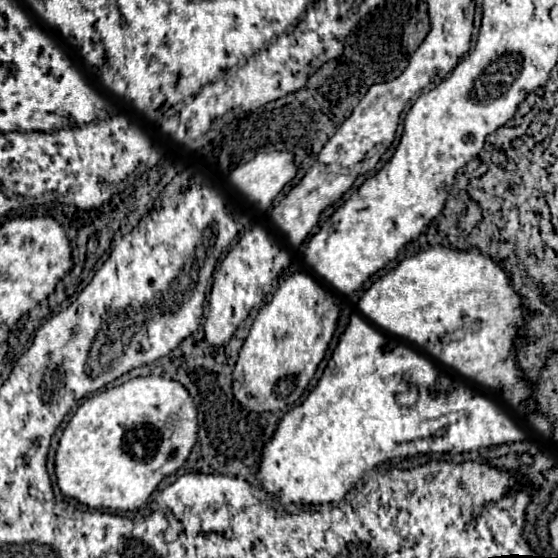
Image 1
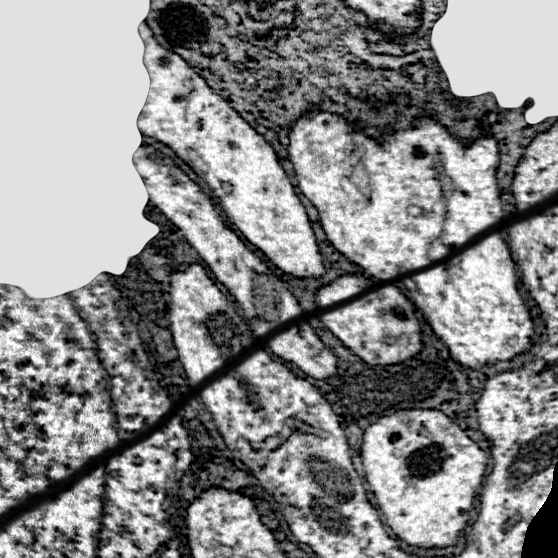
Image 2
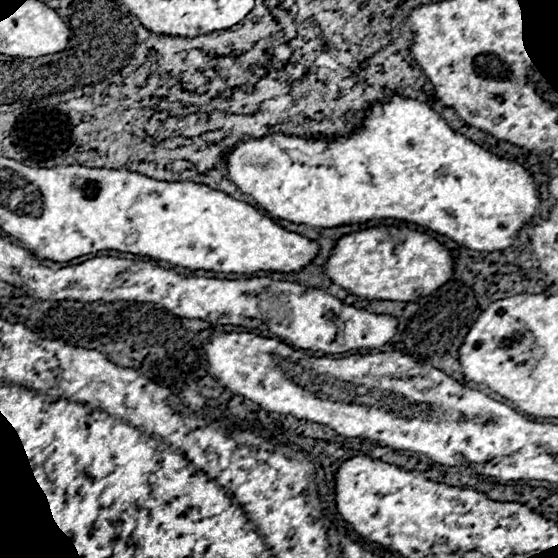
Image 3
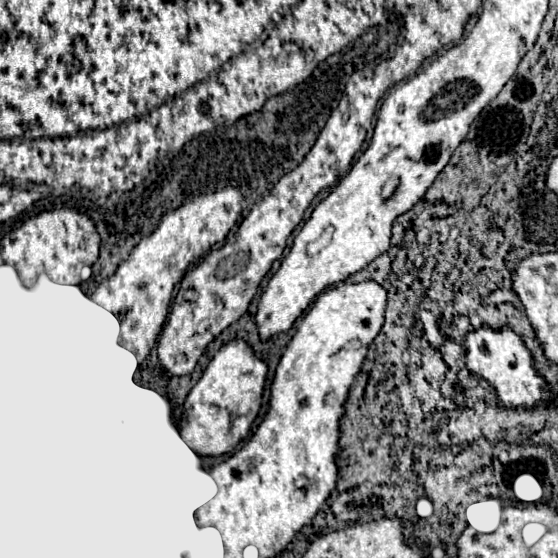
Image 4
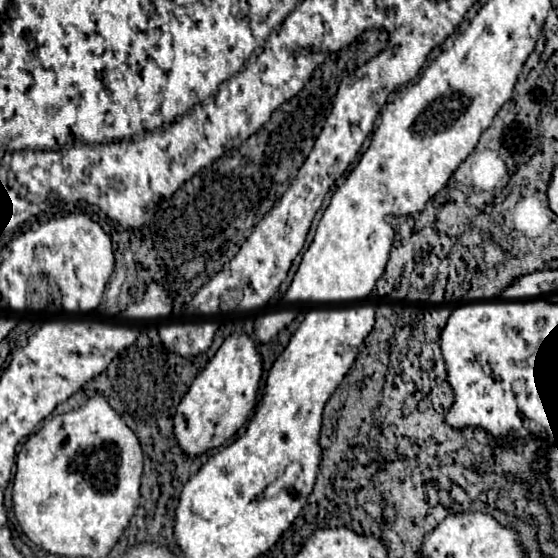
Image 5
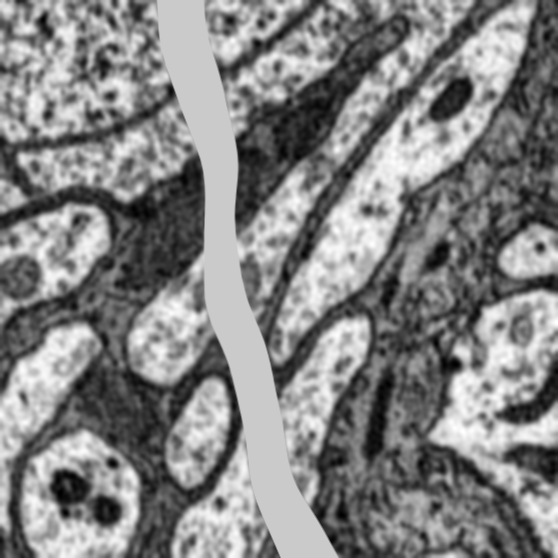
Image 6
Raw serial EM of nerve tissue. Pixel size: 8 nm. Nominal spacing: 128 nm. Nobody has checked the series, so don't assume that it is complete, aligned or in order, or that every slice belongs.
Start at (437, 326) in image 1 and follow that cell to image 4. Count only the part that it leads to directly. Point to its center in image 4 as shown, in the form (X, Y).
(246, 511)

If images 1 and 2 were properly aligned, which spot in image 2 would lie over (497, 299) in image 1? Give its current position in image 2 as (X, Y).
(321, 63)

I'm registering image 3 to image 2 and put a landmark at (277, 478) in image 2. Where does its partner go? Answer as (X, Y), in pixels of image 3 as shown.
(401, 435)

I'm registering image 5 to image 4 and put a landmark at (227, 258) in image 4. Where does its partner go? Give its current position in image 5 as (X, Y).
(235, 284)

